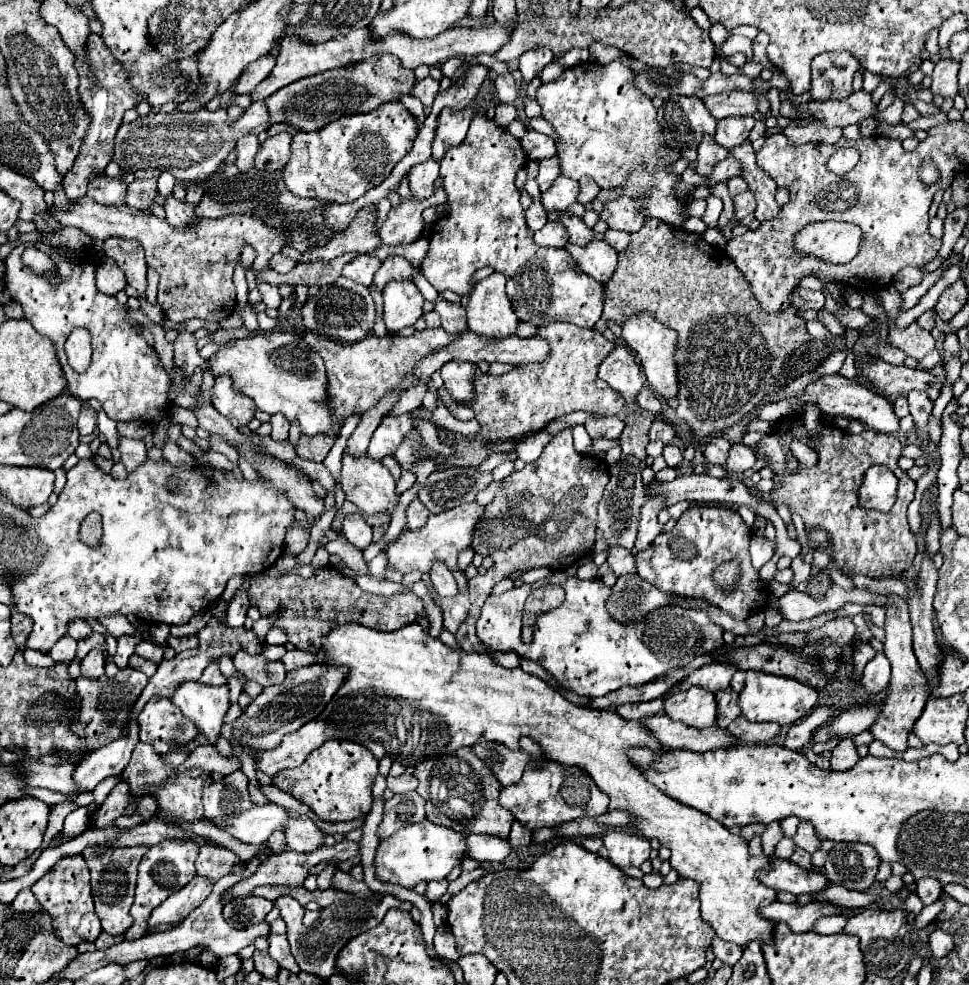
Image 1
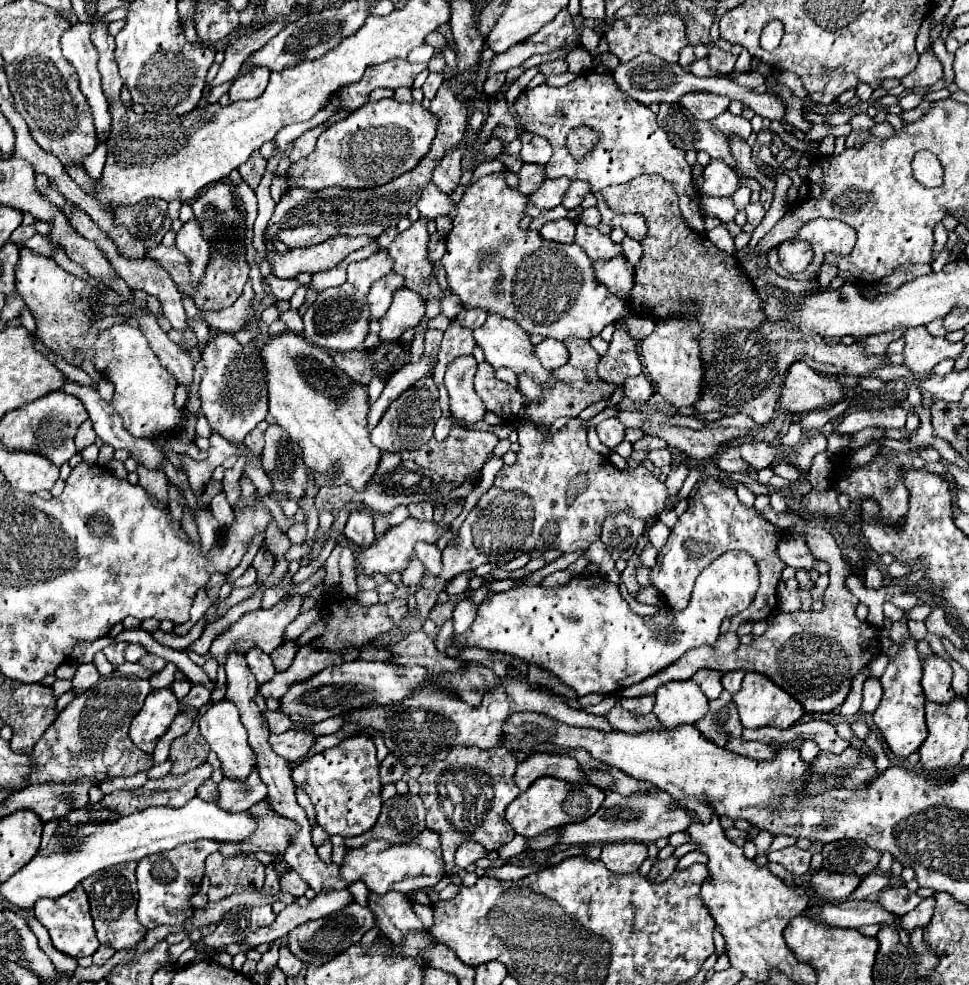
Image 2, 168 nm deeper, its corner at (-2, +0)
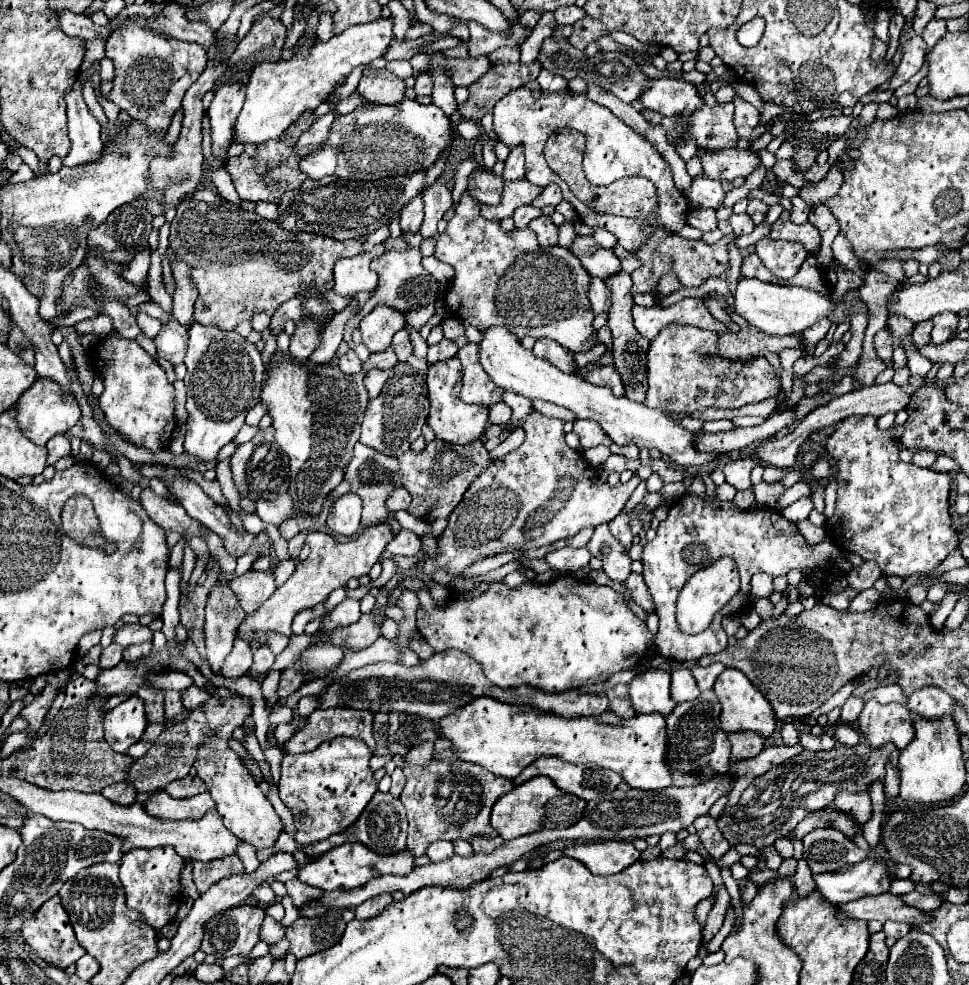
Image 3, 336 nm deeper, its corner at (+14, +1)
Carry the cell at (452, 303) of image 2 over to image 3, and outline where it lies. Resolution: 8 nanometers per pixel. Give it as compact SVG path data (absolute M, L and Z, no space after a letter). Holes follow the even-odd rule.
M434 305L430 307L422 307L418 311L406 313L406 325L410 325L414 331L420 331L420 327L434 315Z

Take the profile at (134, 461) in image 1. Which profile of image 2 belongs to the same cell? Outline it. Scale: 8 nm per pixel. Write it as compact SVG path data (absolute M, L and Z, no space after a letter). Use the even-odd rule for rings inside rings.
M146 466L136 468L138 474L138 484L144 486L150 494L154 494L160 502L168 504L168 478L160 470L148 470Z

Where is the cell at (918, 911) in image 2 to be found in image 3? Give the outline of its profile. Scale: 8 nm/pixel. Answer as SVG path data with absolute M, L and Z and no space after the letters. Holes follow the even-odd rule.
M886 921L884 923L884 933L890 935L890 937L894 937L894 939L900 939L908 931L910 931L910 925L908 923L896 923L896 921Z

